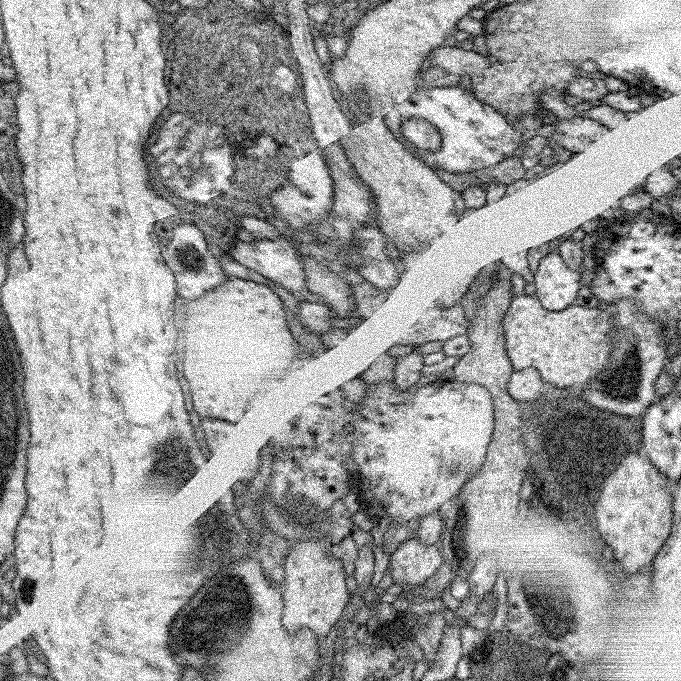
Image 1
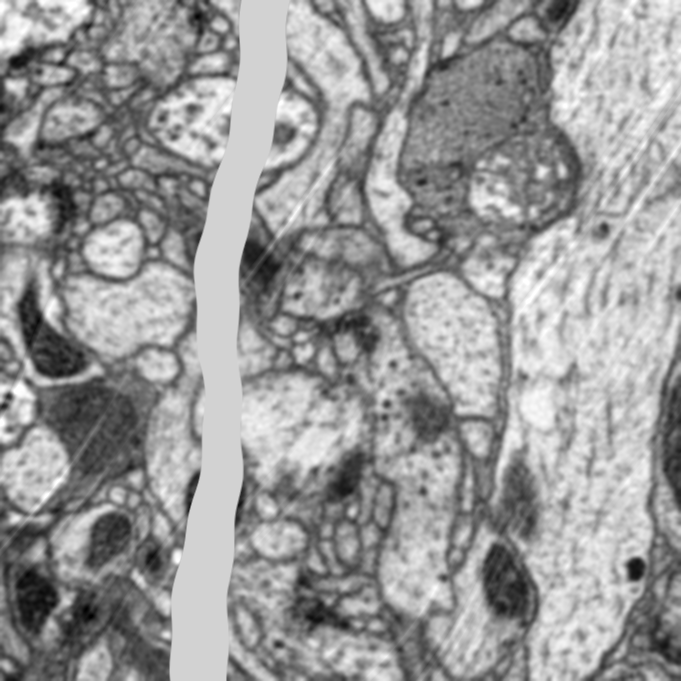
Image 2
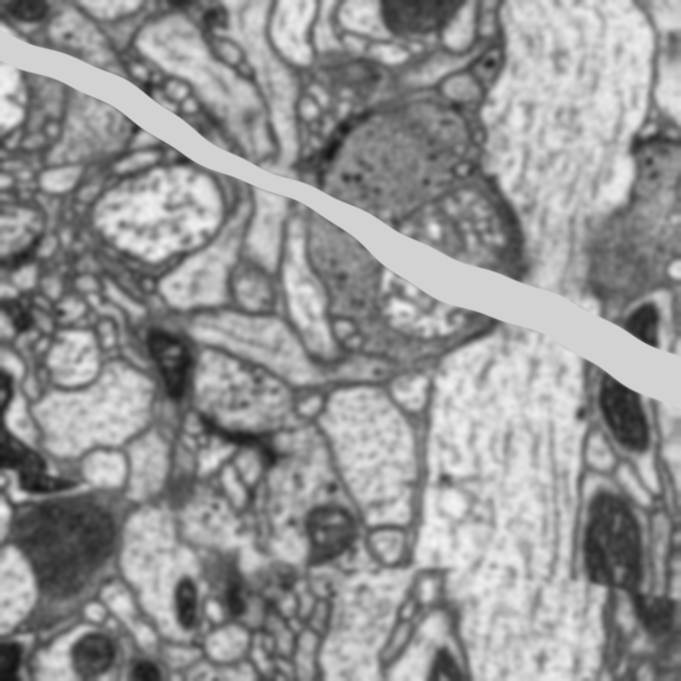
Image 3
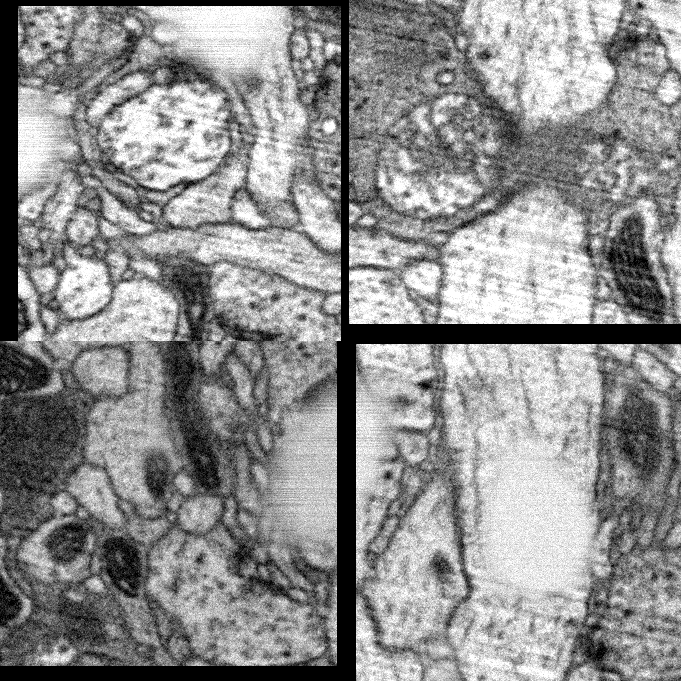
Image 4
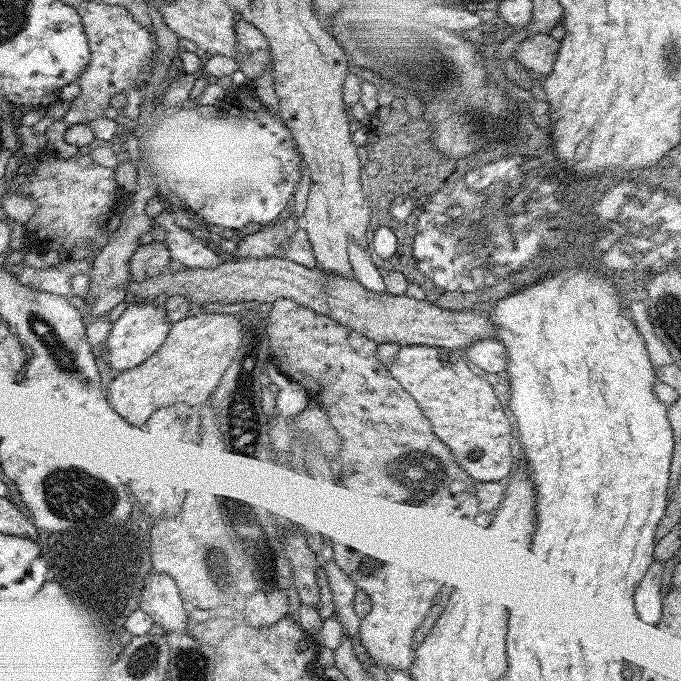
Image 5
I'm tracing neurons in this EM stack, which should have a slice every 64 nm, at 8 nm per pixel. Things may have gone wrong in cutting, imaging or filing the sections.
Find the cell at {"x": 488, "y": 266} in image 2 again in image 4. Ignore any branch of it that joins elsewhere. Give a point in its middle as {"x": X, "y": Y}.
{"x": 424, "y": 276}

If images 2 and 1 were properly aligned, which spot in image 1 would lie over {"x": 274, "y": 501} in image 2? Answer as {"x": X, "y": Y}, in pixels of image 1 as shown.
{"x": 429, "y": 513}

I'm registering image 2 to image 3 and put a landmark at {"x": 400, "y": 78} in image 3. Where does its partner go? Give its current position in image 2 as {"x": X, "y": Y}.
{"x": 481, "y": 19}

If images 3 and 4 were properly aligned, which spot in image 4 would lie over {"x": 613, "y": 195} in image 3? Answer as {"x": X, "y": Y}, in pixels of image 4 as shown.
{"x": 597, "y": 98}

